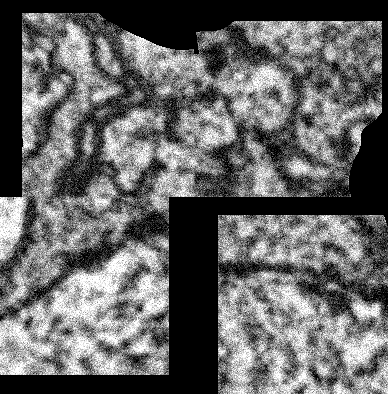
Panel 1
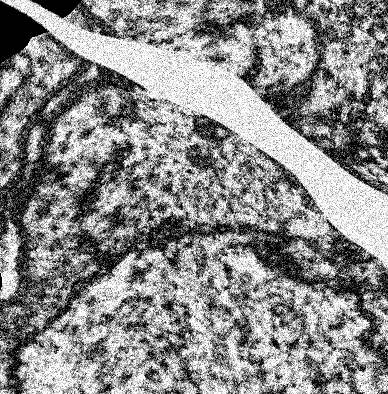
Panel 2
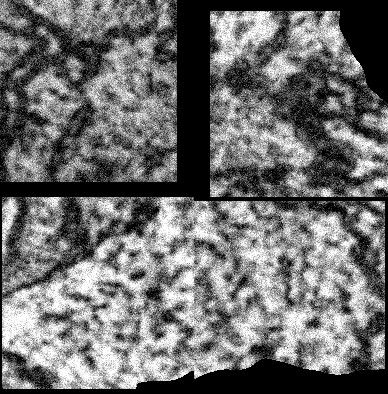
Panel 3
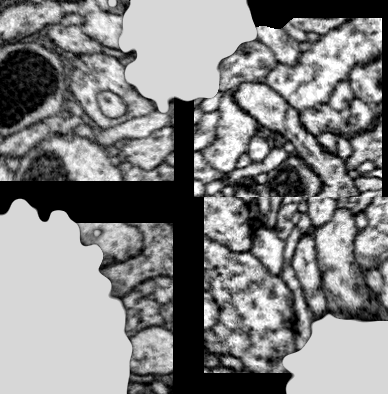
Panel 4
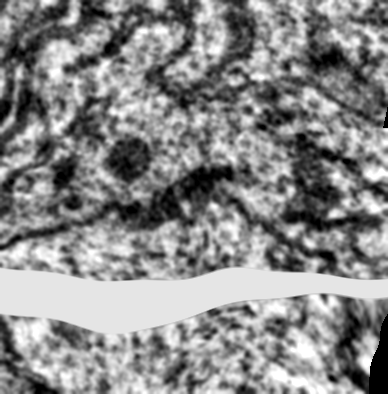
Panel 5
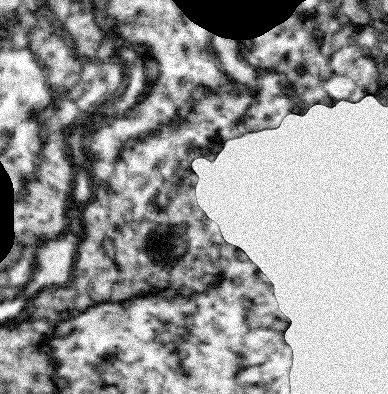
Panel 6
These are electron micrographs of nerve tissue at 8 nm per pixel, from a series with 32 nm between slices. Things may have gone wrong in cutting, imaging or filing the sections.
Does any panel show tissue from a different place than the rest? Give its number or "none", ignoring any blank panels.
4

